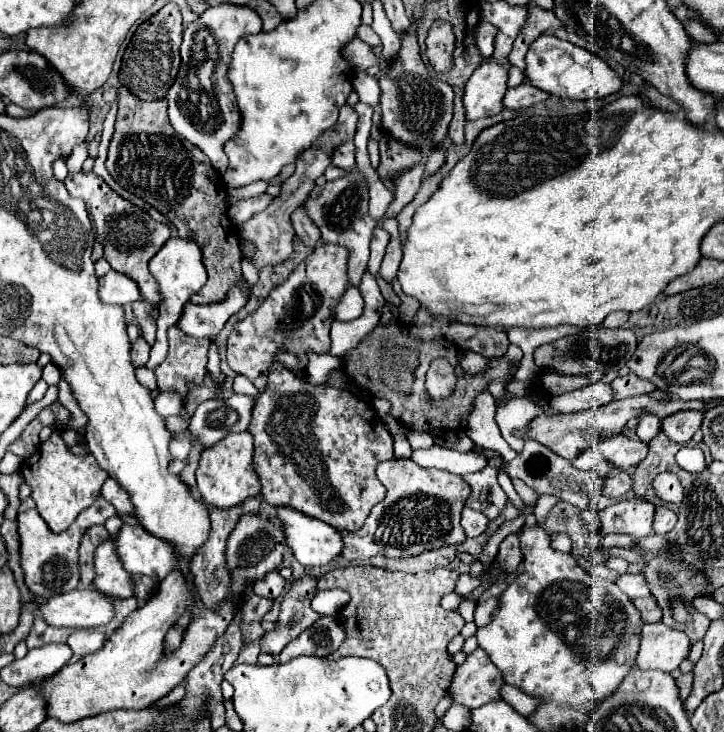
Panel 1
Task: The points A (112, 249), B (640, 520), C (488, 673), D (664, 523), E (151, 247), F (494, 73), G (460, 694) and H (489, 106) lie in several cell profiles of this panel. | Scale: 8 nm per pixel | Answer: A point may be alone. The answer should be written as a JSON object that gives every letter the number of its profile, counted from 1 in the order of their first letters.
{"A":1,"B":2,"C":3,"D":4,"E":1,"F":5,"G":3,"H":5}

